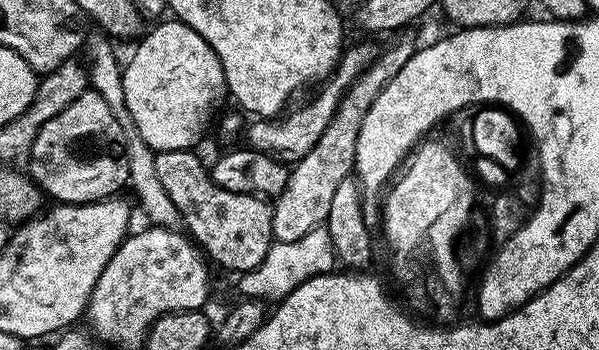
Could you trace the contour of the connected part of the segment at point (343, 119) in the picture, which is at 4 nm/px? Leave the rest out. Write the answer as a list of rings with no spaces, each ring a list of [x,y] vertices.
[[[400,40],[397,44],[390,45],[385,52],[383,49],[375,62],[348,87],[346,94],[338,102],[338,110],[330,126],[326,126],[326,134],[318,138],[310,154],[291,165],[286,190],[283,195],[275,197],[272,210],[273,241],[295,242],[327,221],[338,186],[342,186],[342,182],[353,175],[362,118],[366,118],[370,106],[374,106],[374,98],[378,98],[378,94],[386,90],[386,82],[390,82],[390,78],[394,78],[394,74],[398,74],[398,70],[402,70],[406,62],[410,62],[417,50],[418,44],[412,40]]]

